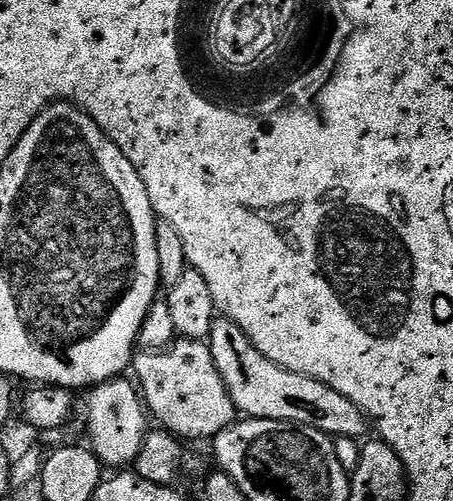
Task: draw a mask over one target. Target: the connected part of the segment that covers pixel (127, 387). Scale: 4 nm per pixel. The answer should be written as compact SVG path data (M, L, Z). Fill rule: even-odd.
M118 377L107 383L98 383L88 392L89 400L85 403L86 409L89 410L87 443L106 468L125 469L128 468L125 467L128 463L129 466L136 464L139 449L151 427L151 419L140 390L127 380L128 378Z

